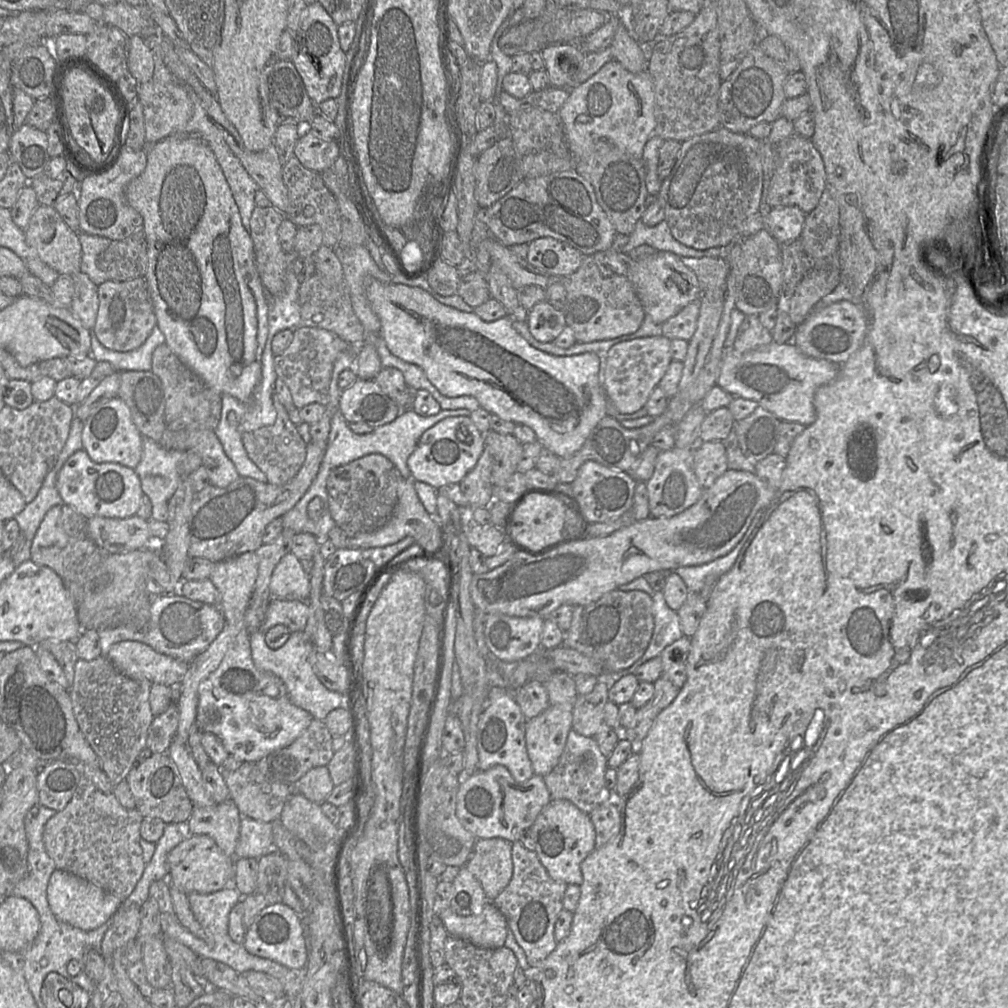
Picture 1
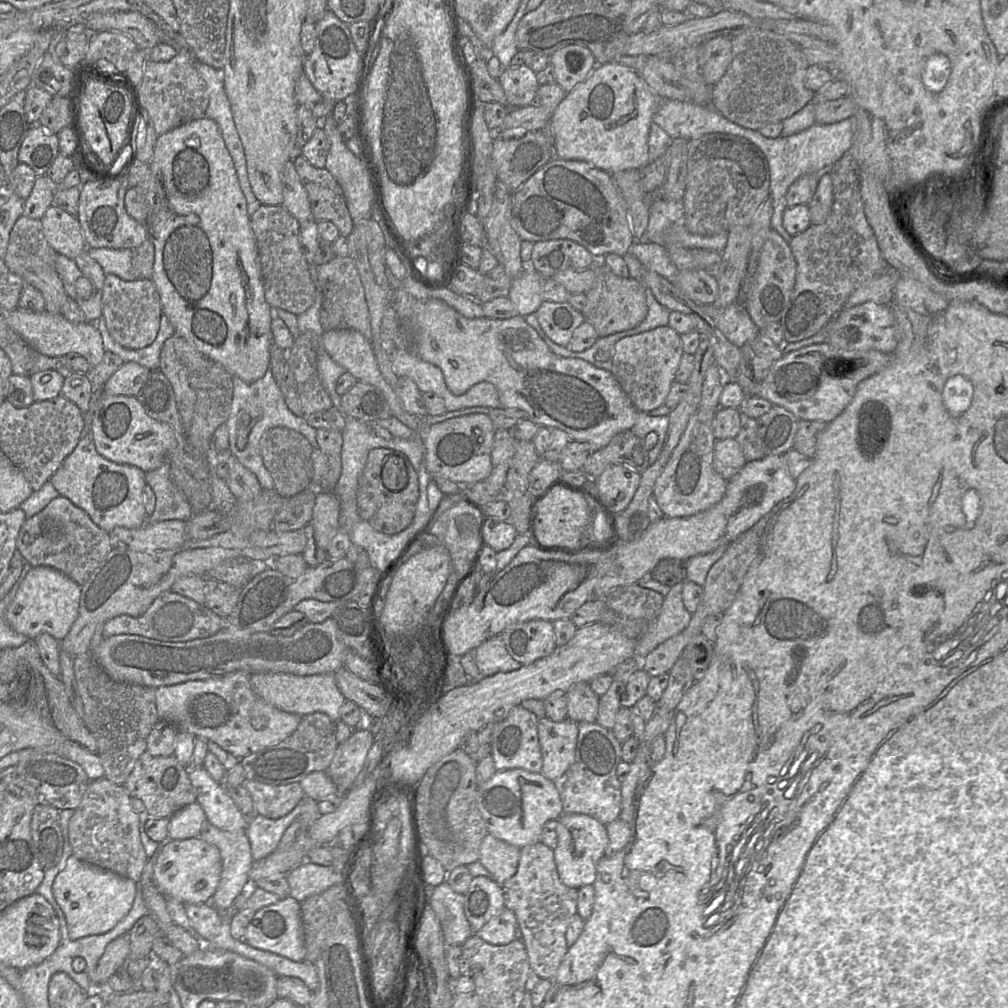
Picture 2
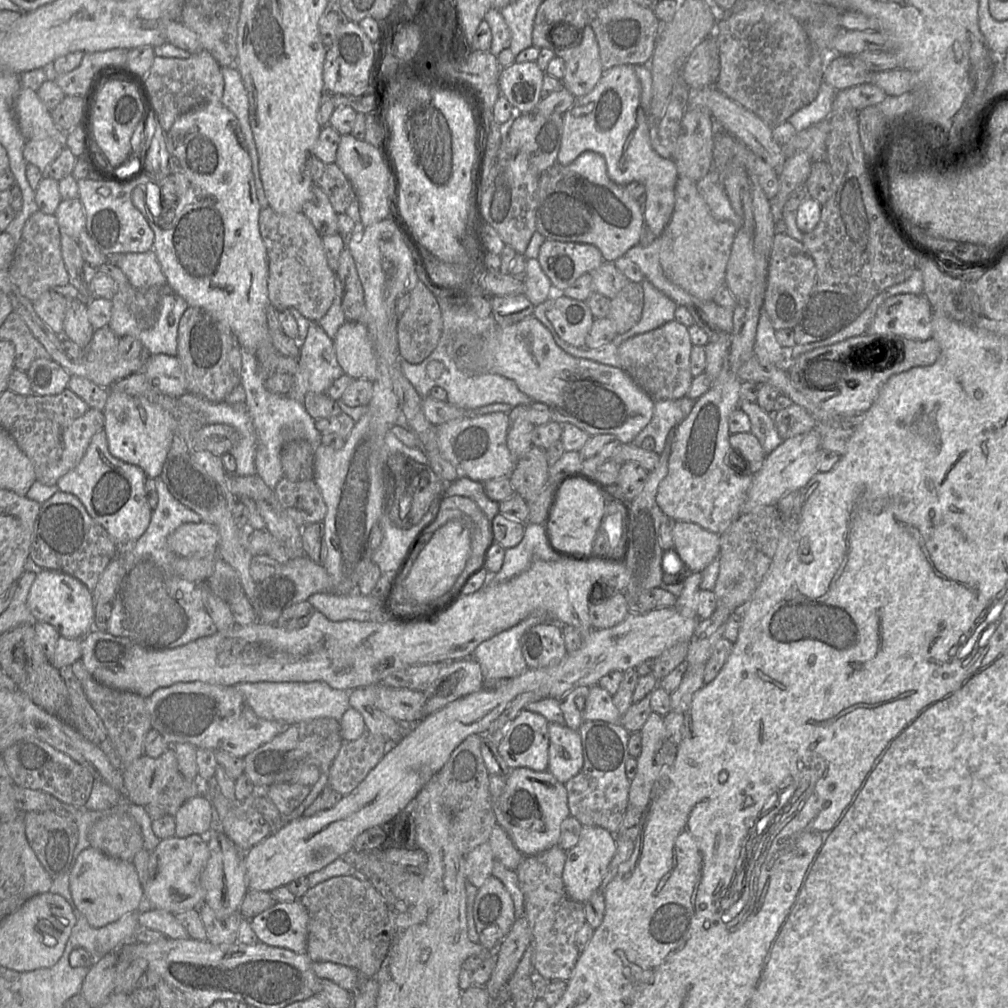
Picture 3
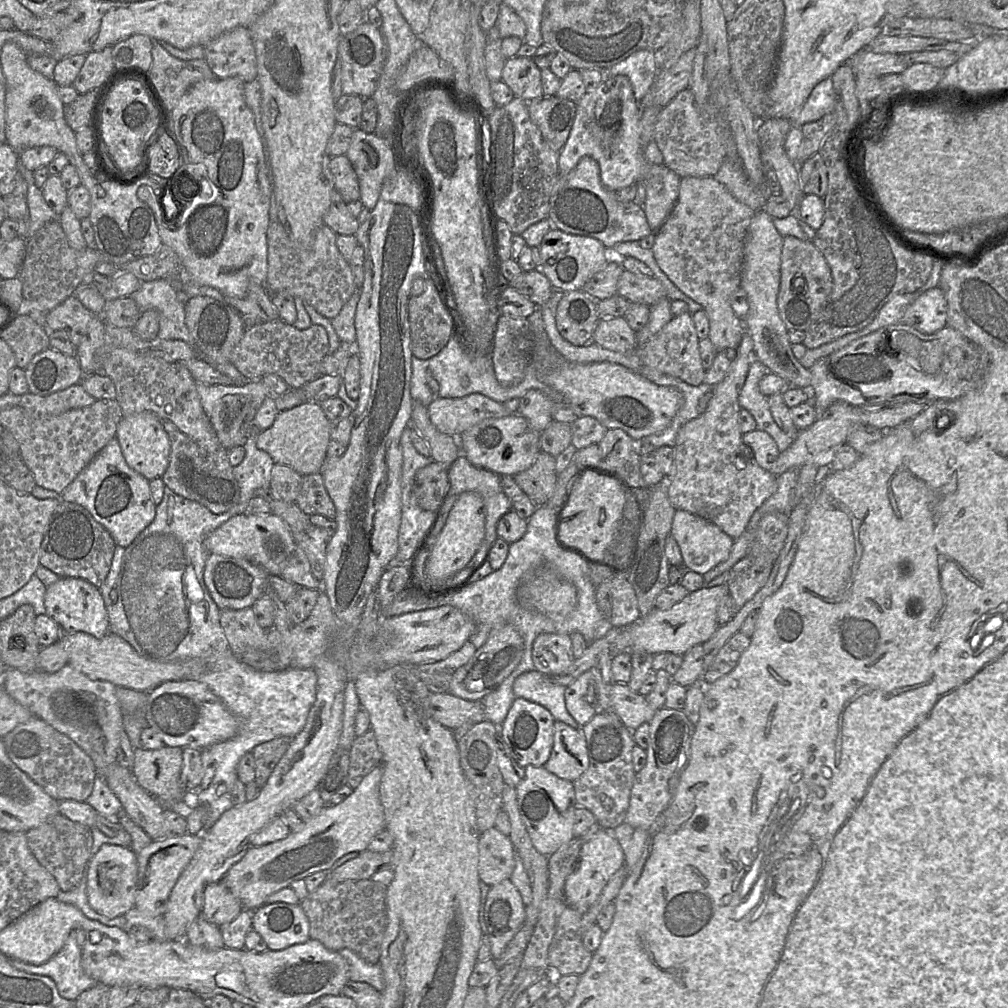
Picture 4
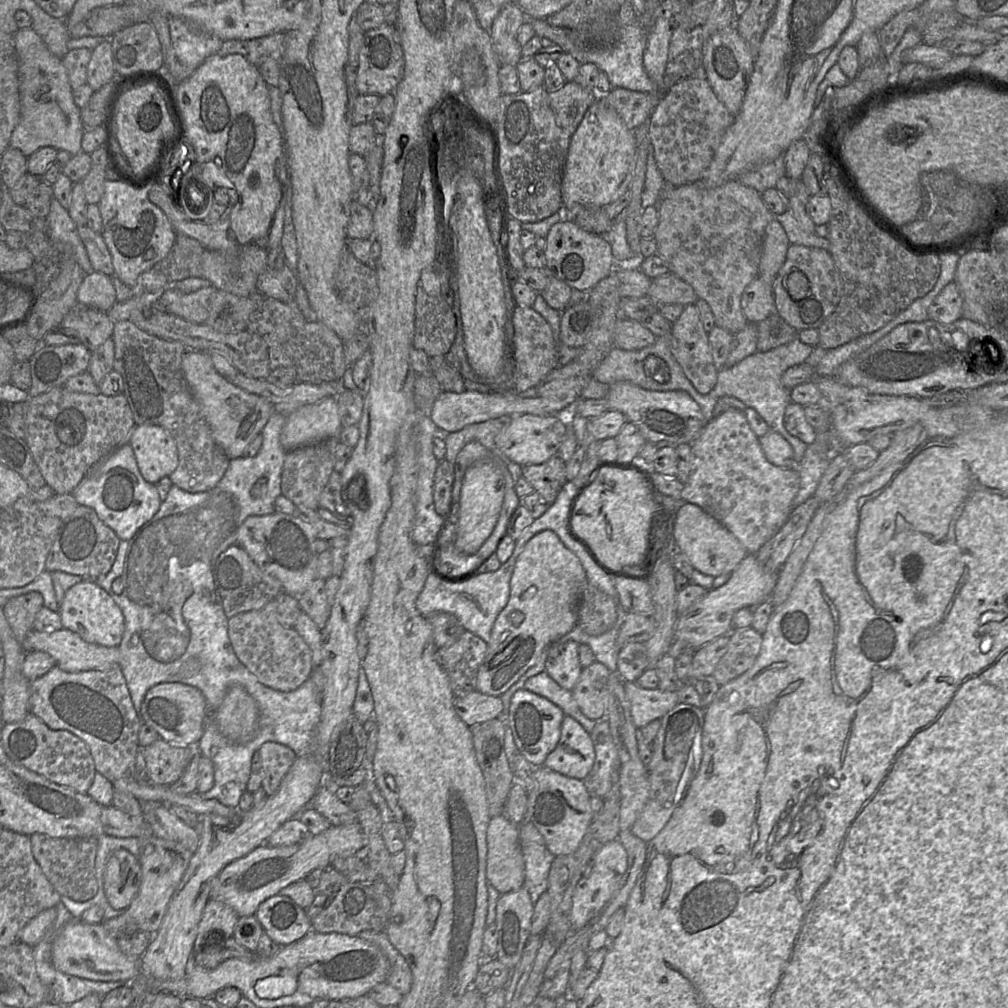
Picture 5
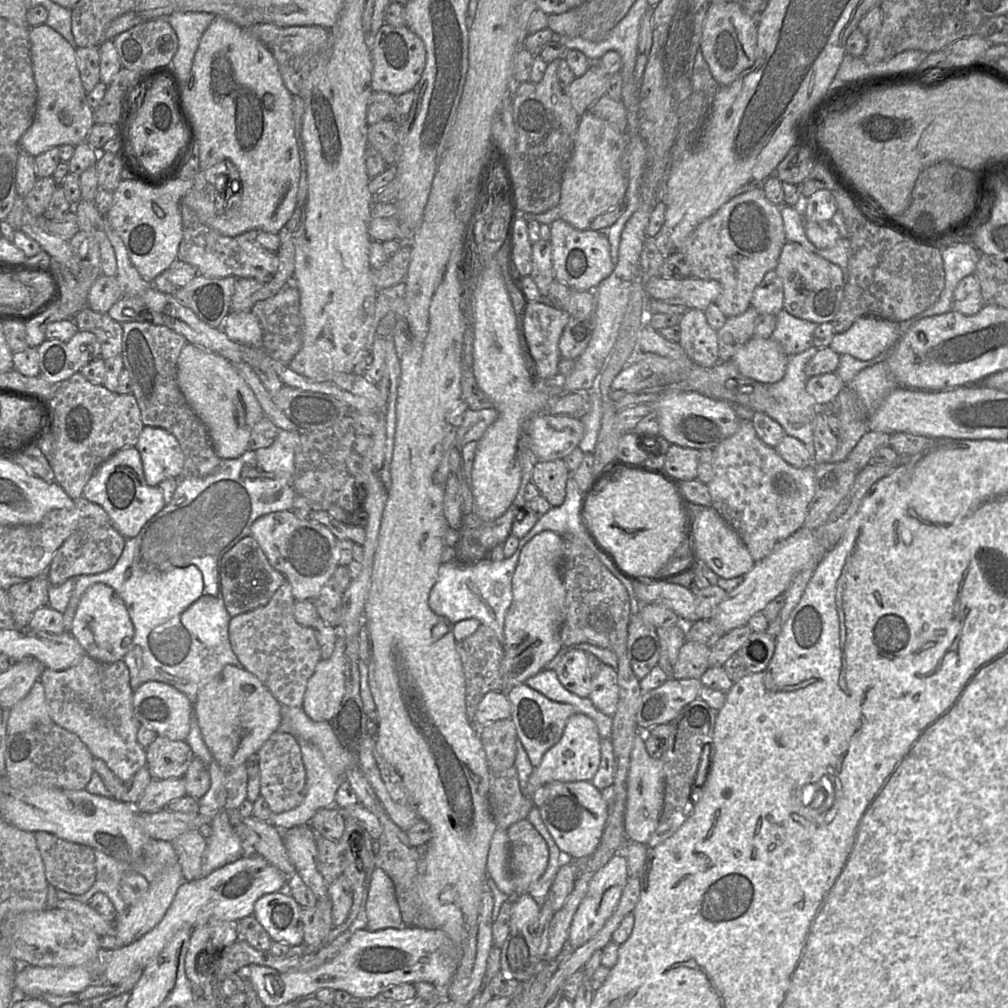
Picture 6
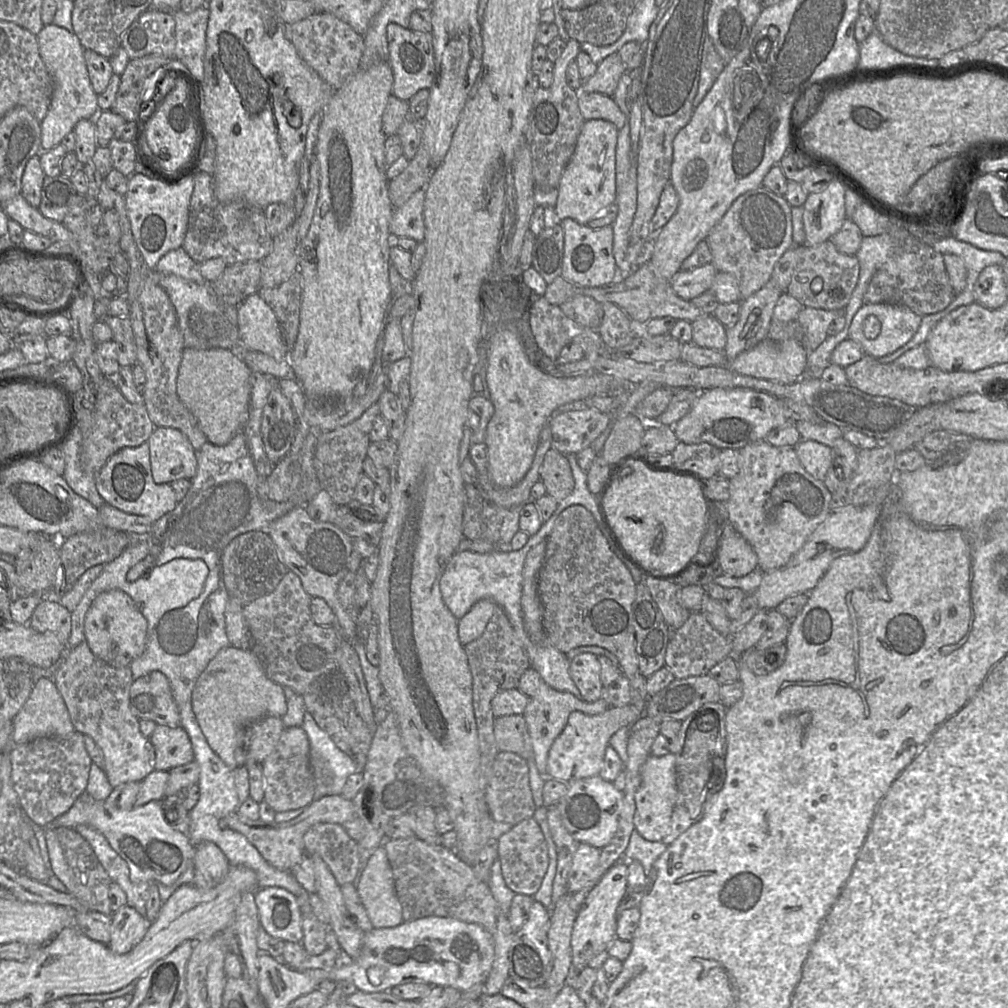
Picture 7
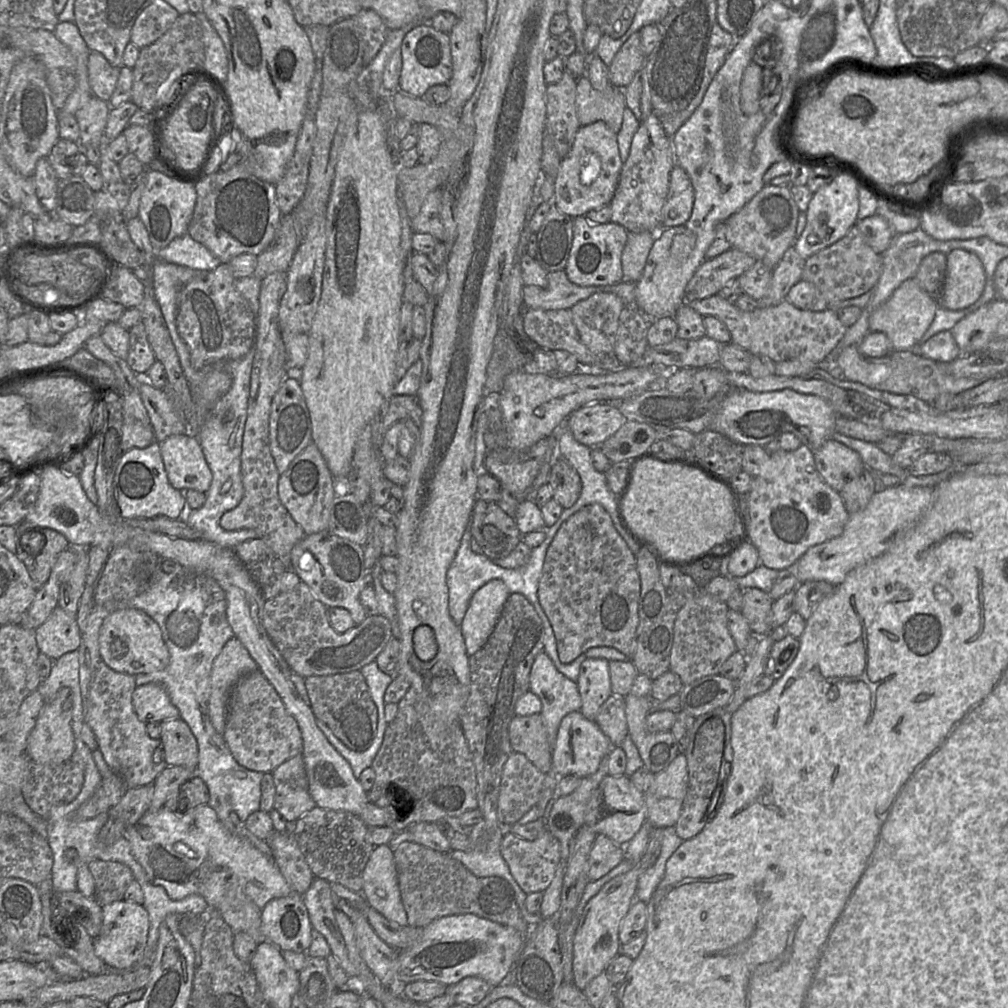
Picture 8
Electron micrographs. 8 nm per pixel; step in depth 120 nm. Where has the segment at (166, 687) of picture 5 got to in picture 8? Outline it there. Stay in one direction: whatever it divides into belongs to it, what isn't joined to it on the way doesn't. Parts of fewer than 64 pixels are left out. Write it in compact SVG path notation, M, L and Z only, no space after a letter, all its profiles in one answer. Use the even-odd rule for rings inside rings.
M155 683L136 686L132 693L132 705L138 719L144 723L162 723L179 718L179 711L166 690Z

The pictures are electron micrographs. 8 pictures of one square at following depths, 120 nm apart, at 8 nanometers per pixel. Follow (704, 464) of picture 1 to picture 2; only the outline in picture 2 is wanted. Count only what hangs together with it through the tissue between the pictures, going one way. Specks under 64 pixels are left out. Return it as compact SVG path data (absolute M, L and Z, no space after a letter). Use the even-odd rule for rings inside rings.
M735 438L718 439L714 445L713 467L725 480L730 480L747 463Z

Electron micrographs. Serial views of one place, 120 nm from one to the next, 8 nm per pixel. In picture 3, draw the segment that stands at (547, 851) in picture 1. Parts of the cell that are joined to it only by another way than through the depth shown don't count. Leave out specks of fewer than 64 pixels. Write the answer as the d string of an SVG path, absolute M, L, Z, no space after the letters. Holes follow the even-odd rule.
M583 826L578 843L566 851L562 879L568 896L580 903L600 888L609 864L616 853L615 834L599 826Z

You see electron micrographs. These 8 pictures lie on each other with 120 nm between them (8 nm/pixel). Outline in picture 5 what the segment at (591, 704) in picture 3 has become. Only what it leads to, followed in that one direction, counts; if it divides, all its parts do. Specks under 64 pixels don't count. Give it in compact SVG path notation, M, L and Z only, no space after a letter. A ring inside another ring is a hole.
M624 682L624 690L630 703L633 723L638 729L661 719L678 703L677 691L644 689L633 682Z

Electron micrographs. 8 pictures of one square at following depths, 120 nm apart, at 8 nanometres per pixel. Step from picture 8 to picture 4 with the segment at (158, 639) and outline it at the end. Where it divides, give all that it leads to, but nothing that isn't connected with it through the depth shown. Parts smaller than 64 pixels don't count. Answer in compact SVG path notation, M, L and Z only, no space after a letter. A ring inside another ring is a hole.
M60 577L46 587L44 604L46 614L60 626L62 633L83 632L96 638L109 633L107 607L100 589L84 579Z

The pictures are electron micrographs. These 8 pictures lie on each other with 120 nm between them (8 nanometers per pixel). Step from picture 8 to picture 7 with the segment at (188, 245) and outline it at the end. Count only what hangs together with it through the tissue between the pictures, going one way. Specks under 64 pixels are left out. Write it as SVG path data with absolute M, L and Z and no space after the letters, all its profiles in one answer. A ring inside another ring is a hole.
M182 246L166 253L153 270L157 273L173 274L196 283L209 283L200 275L198 262L194 261Z

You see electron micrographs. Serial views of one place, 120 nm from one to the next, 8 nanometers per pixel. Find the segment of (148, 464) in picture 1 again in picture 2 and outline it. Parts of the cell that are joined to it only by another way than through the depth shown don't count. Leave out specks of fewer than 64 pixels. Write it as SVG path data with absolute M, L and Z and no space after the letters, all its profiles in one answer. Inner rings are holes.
M165 462L155 470L146 472L145 481L156 497L155 509L148 517L147 522L188 521L193 516L191 505L170 477L169 462Z

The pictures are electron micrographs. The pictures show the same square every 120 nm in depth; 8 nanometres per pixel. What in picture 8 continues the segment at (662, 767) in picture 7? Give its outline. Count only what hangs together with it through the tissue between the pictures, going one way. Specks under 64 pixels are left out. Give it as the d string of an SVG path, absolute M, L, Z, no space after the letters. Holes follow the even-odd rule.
M679 753L677 757L661 772L655 773L654 781L644 792L647 808L647 820L654 828L675 826L682 809L682 804L688 788L687 759Z

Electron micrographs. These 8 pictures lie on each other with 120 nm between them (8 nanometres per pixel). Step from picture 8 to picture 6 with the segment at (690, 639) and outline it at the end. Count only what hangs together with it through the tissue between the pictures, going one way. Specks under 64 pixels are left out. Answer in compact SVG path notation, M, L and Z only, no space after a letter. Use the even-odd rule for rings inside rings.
M685 641L679 650L672 677L676 679L700 679L710 667L709 653L710 647L703 643Z

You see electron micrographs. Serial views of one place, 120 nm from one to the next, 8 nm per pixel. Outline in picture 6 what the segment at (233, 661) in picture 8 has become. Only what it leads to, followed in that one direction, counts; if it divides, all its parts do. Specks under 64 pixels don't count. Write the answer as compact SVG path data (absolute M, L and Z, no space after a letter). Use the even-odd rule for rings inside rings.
M227 665L203 686L194 705L202 738L226 772L245 764L282 722L282 705L252 673L242 666Z

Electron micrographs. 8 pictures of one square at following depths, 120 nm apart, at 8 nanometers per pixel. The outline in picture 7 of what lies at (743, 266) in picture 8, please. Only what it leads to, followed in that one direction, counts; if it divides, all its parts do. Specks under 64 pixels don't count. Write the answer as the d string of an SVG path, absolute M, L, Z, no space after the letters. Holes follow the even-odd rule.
M712 262L690 271L679 271L669 283L673 291L684 300L691 300L708 291L719 272Z

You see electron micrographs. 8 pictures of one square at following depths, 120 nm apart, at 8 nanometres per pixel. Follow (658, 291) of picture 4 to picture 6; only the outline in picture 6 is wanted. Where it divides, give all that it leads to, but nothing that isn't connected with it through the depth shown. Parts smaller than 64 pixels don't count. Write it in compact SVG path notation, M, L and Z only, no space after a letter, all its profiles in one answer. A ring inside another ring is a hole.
M694 277L682 279L682 286L677 298L682 299L690 308L704 310L715 303L722 290L716 280L704 280Z

